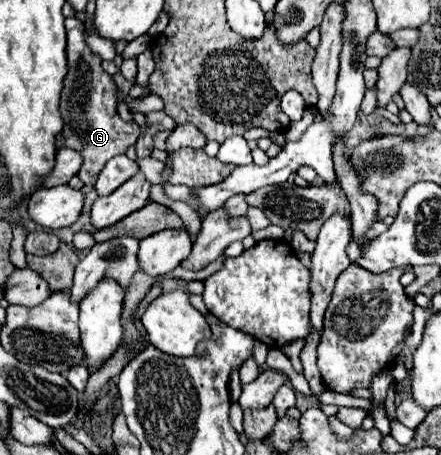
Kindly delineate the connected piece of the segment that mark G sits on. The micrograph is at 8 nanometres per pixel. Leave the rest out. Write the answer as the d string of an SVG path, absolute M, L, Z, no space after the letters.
M76 17L66 19L66 57L68 57L68 73L64 77L64 89L60 97L60 113L64 119L64 129L56 135L56 145L70 147L78 151L84 159L78 177L84 185L94 185L98 173L104 165L116 157L126 153L130 145L136 143L140 129L136 123L126 123L118 117L118 85L114 79L100 67L100 57L94 55L84 43L84 23Z

